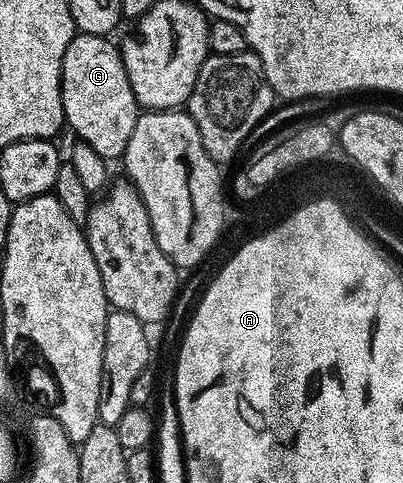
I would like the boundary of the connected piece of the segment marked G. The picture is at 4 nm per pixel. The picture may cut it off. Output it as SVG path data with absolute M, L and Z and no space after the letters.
M77 34L73 36L70 46L66 50L64 55L64 61L62 62L62 70L60 71L60 101L64 107L64 118L67 127L73 128L77 133L75 134L79 139L85 140L100 157L110 160L110 158L116 156L116 158L123 157L124 152L127 150L127 144L130 142L130 136L134 133L134 126L136 118L138 115L138 101L135 94L132 92L132 87L130 86L130 78L126 74L126 66L124 65L124 57L122 55L121 49L116 48L110 42L111 39L107 35L105 36L92 36Z

